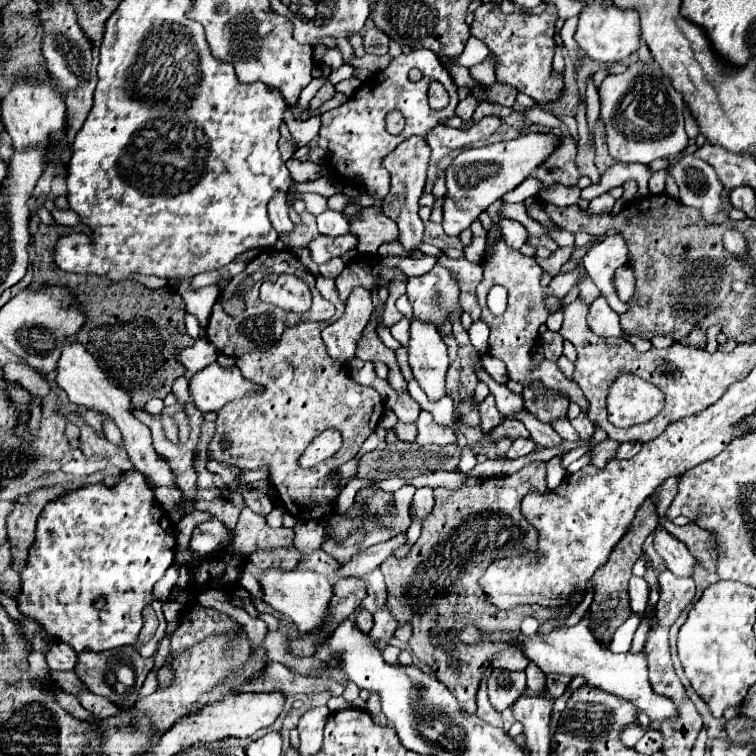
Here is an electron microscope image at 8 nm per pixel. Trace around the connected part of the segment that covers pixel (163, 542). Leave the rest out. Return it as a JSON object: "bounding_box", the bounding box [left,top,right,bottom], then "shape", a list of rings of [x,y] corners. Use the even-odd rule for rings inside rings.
{"bounding_box":[17,470,175,658],"shape":[[[127,470],[121,474],[119,482],[113,488],[101,482],[85,484],[79,490],[65,492],[57,500],[51,500],[43,508],[37,520],[35,542],[29,548],[29,560],[27,560],[29,564],[21,574],[23,584],[17,596],[19,610],[43,622],[43,626],[55,640],[67,642],[75,652],[83,650],[101,652],[121,646],[135,646],[139,630],[143,626],[141,612],[145,606],[151,606],[159,618],[159,628],[147,644],[137,646],[139,654],[151,658],[159,642],[165,638],[167,630],[161,602],[153,598],[151,590],[155,582],[163,578],[173,560],[175,560],[175,526],[171,524],[165,510],[161,510],[145,476],[141,476],[137,470]],[[95,598],[107,600],[103,610],[97,610],[93,606]]]}

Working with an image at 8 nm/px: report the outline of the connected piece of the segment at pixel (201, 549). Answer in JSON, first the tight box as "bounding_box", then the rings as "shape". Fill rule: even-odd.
{"bounding_box":[191,518,231,554],"shape":[[[211,518],[209,522],[203,522],[197,526],[191,538],[193,552],[197,554],[213,554],[223,542],[231,538],[231,530],[217,518]]]}

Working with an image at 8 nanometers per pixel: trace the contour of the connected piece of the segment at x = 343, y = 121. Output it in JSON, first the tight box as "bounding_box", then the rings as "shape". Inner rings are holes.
{"bounding_box":[319,48,457,202],"shape":[[[419,48],[411,54],[401,54],[393,58],[383,72],[377,72],[369,80],[365,80],[363,86],[355,92],[355,96],[351,96],[339,108],[321,114],[319,136],[329,140],[329,166],[333,170],[333,176],[337,176],[339,182],[363,188],[377,202],[383,202],[389,192],[389,172],[381,166],[381,156],[389,154],[393,148],[413,134],[425,138],[427,132],[435,126],[445,126],[445,122],[455,116],[455,108],[457,86],[435,52]],[[411,68],[421,70],[423,78],[419,82],[413,82],[409,78]],[[431,80],[439,80],[443,86],[447,86],[447,92],[451,96],[449,106],[439,112],[431,110],[427,104],[427,88]],[[391,110],[399,110],[405,116],[405,130],[399,136],[391,136],[385,128],[385,116]]]}

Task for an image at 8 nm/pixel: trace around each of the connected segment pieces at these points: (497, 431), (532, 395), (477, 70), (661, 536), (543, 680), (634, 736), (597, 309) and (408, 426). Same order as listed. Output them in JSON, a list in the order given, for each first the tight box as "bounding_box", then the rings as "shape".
[{"bounding_box":[485,420,529,442],"shape":[[[503,420],[497,428],[493,428],[491,432],[487,432],[485,438],[493,440],[493,442],[501,440],[501,438],[515,440],[515,438],[529,438],[529,432],[525,430],[523,422],[519,422],[519,420]]]},{"bounding_box":[523,386,569,424],"shape":[[[529,386],[523,390],[523,398],[525,398],[527,410],[545,424],[553,424],[555,420],[567,418],[569,398],[561,394],[549,394],[549,390]]]},{"bounding_box":[471,54,497,86],"shape":[[[490,54],[489,57],[492,60],[487,58],[483,64],[479,64],[479,66],[473,66],[473,68],[471,68],[472,78],[483,86],[490,86],[493,82],[496,82],[494,63],[496,63],[497,59],[493,54]]]},{"bounding_box":[653,528,695,576],"shape":[[[655,528],[653,542],[655,542],[655,552],[665,560],[667,568],[673,574],[679,574],[679,576],[691,576],[693,574],[695,558],[691,556],[691,552],[687,550],[687,546],[683,542],[673,538],[663,528]]]},{"bounding_box":[525,662,547,696],"shape":[[[531,662],[525,672],[527,672],[527,688],[525,688],[525,694],[531,694],[531,696],[547,694],[547,676],[541,672],[541,668],[537,668],[537,664]]]},{"bounding_box":[621,726,643,746],"shape":[[[631,726],[631,728],[627,728],[623,734],[621,734],[621,740],[627,744],[627,746],[635,746],[635,742],[643,736],[643,728],[641,726]]]},{"bounding_box":[587,296,625,338],"shape":[[[599,296],[599,298],[589,306],[587,324],[589,324],[591,332],[595,332],[597,336],[603,336],[603,338],[623,336],[623,334],[625,334],[625,332],[621,330],[621,324],[619,324],[619,314],[607,304],[607,300],[605,300],[603,296]]]},{"bounding_box":[393,421,417,443],"shape":[[[399,421],[393,430],[401,441],[414,443],[416,440],[417,427],[415,423],[404,423]]]}]

